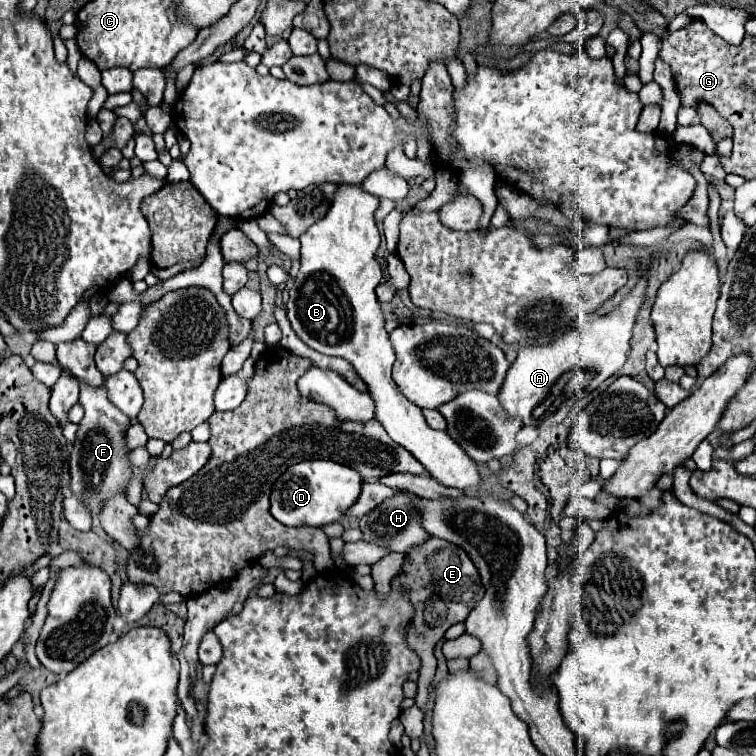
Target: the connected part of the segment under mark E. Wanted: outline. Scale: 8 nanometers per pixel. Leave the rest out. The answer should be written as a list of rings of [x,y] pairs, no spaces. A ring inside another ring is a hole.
[[[430,538],[422,546],[416,546],[414,550],[408,550],[406,562],[400,570],[400,580],[404,590],[408,592],[416,616],[412,624],[412,638],[408,638],[410,646],[420,654],[422,658],[422,670],[420,670],[420,680],[418,680],[418,696],[416,696],[416,706],[426,712],[428,706],[428,696],[432,692],[432,680],[436,672],[436,658],[434,658],[434,646],[438,640],[444,638],[446,630],[452,624],[464,622],[470,610],[480,602],[484,596],[484,586],[480,582],[480,574],[468,554],[446,540],[440,538]],[[424,610],[426,610],[426,620],[424,620]],[[422,624],[422,626],[420,626]],[[422,636],[422,638],[420,638]]]

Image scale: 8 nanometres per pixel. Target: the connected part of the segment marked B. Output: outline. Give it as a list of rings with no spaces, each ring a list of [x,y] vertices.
[[[358,184],[338,186],[326,218],[318,220],[300,236],[302,266],[286,302],[288,320],[310,348],[328,356],[346,358],[358,370],[360,378],[370,386],[368,394],[376,404],[376,418],[388,436],[404,446],[434,480],[464,492],[478,490],[482,476],[476,462],[444,430],[426,426],[420,408],[404,398],[390,376],[394,350],[384,330],[384,316],[374,292],[382,280],[382,268],[374,260],[374,252],[380,246],[380,232],[374,222],[376,208],[378,196],[364,194]]]

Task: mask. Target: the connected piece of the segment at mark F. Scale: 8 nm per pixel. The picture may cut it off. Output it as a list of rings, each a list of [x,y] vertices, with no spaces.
[[[78,380],[80,384],[80,404],[86,410],[76,442],[74,452],[70,458],[70,470],[72,470],[72,492],[80,494],[86,502],[86,506],[92,510],[92,514],[98,514],[102,502],[110,498],[110,494],[124,492],[130,468],[128,468],[128,450],[124,432],[128,430],[130,420],[108,402],[106,398],[106,386],[90,386],[84,380]]]

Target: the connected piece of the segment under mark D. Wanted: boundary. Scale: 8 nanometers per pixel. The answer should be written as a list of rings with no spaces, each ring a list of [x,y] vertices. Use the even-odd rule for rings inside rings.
[[[304,460],[290,466],[272,486],[270,514],[286,526],[324,526],[336,522],[360,494],[362,478],[356,470],[332,460]]]

